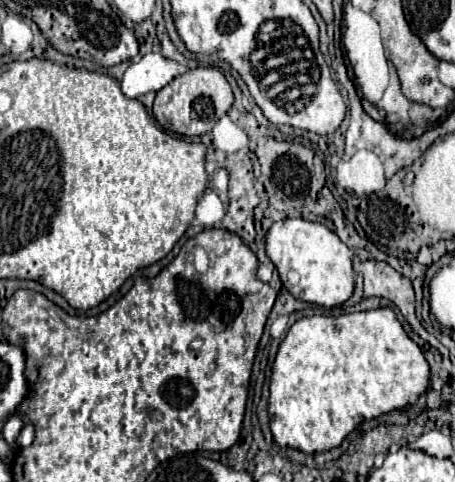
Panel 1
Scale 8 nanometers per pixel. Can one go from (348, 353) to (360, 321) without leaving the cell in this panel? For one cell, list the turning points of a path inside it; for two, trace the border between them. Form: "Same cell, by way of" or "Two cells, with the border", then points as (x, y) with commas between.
Same cell, by way of (348, 336)

